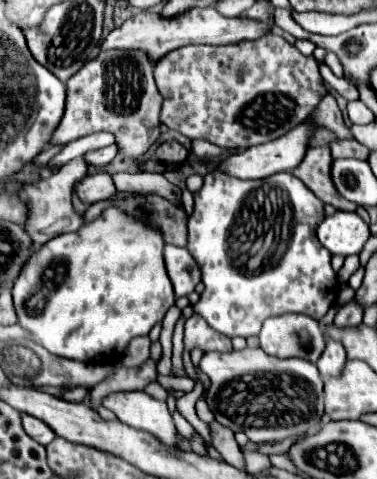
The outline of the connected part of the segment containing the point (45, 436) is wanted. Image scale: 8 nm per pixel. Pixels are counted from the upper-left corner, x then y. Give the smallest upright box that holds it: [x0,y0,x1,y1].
[22,414,56,446]

